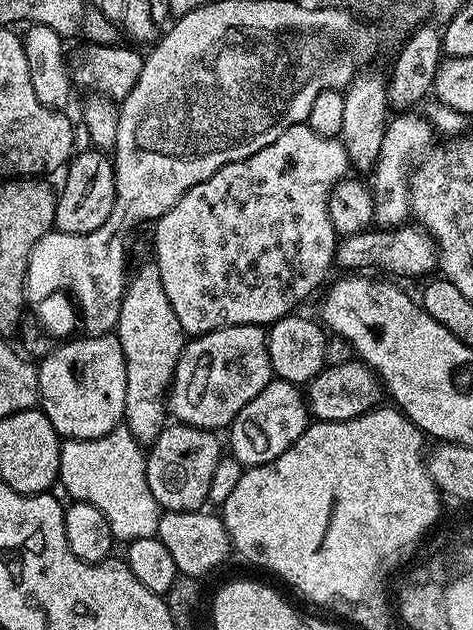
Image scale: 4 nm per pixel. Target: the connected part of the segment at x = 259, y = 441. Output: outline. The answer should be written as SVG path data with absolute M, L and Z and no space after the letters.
M273 378L248 405L234 417L230 426L232 447L230 454L247 469L274 461L308 428L310 412L306 395L297 384L285 379Z

